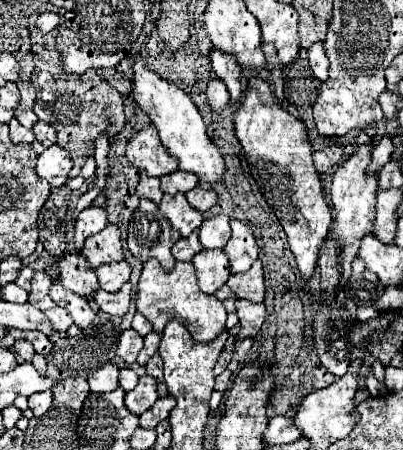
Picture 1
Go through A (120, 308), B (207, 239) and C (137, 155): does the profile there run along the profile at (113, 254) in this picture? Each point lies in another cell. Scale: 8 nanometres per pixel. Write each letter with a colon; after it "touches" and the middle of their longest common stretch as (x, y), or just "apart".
A: apart
B: apart
C: apart

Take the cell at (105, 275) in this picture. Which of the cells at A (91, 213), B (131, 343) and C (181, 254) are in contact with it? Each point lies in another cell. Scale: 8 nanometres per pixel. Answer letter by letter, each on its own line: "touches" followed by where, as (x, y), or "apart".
A: apart
B: apart
C: apart

